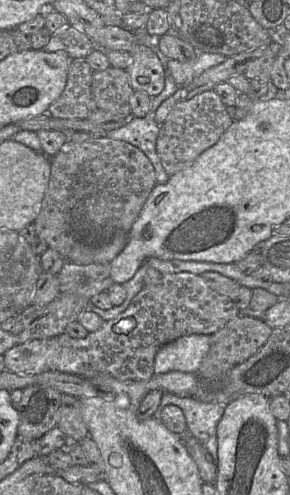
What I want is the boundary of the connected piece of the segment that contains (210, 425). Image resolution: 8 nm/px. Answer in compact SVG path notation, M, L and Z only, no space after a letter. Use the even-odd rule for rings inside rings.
M163 392L160 405L153 417L160 419L162 410L167 405L175 405L183 411L187 432L202 442L216 464L218 458L217 425L226 406L203 403L192 397L178 397L172 393Z

